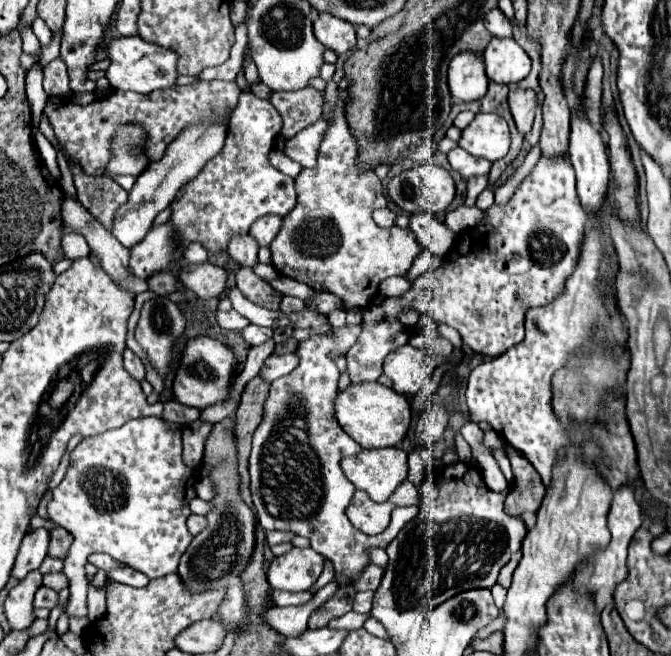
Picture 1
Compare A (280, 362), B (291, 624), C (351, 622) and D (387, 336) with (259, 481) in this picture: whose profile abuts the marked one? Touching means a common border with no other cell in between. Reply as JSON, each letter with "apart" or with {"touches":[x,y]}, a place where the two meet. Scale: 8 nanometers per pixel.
{"A":{"touches":[293,368]},"B":{"touches":[322,603]},"C":{"touches":[337,616]},"D":{"touches":[355,340]}}

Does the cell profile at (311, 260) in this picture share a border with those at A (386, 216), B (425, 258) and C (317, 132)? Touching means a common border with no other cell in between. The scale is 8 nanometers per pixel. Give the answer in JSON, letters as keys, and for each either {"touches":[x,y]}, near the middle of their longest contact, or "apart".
{"A":{"touches":[375,220]},"B":{"touches":[412,263]},"C":{"touches":[319,146]}}

